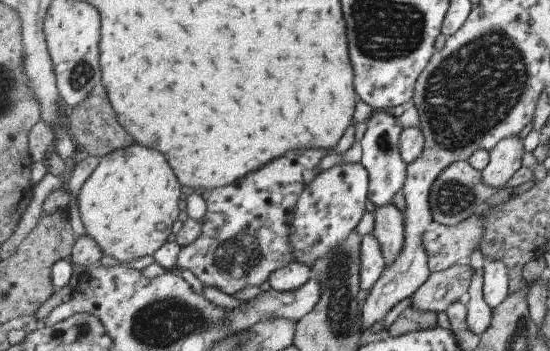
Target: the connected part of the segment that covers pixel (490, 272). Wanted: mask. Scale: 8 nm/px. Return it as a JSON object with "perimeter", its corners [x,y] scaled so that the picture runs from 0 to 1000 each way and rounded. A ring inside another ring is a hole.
{"perimeter":[[[882,738],[878,832],[885,866],[902,880],[927,838],[924,761],[909,738]]]}

